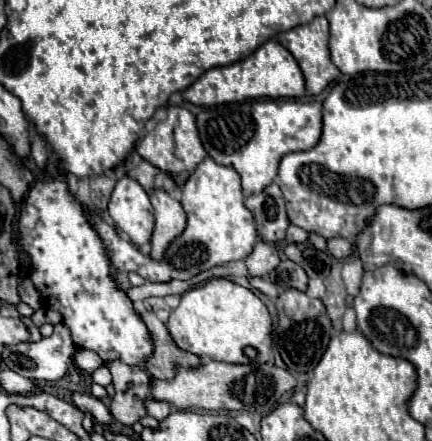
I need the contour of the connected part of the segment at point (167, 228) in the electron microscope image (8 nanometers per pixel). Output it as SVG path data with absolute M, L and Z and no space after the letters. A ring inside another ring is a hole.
M153 190L149 194L153 210L155 210L155 230L151 238L151 258L153 260L163 260L165 250L169 244L183 234L187 216L177 200L173 200L167 192L163 190Z

